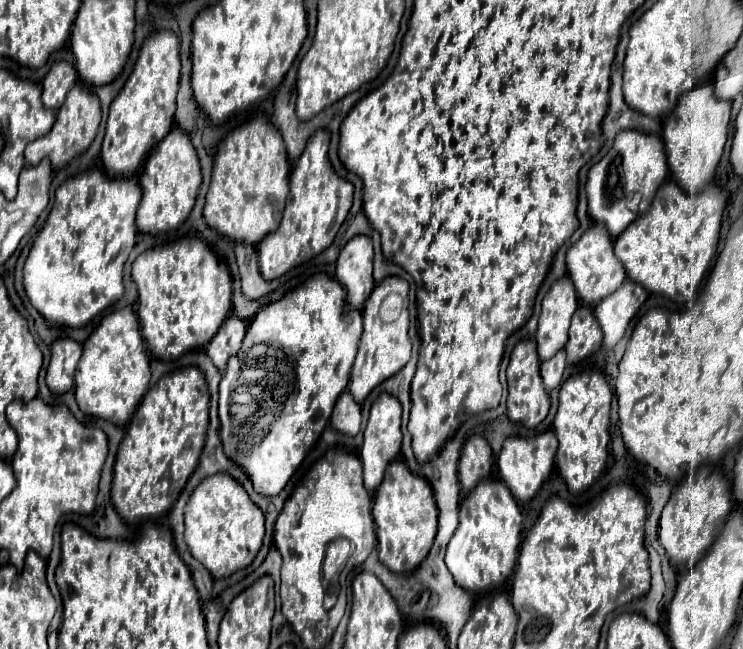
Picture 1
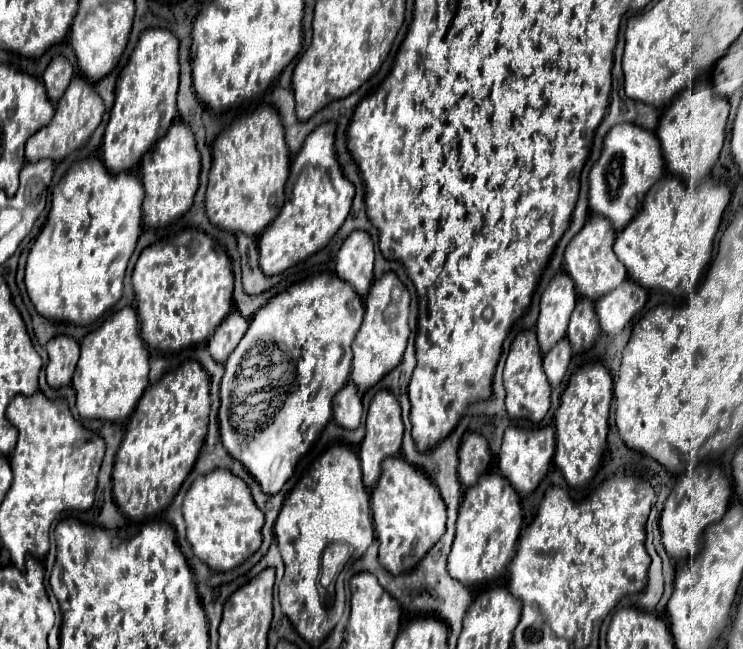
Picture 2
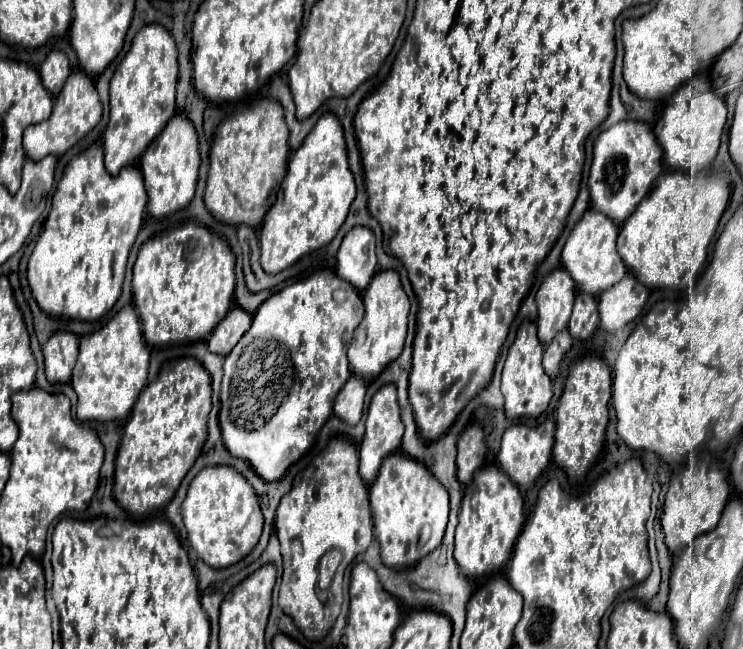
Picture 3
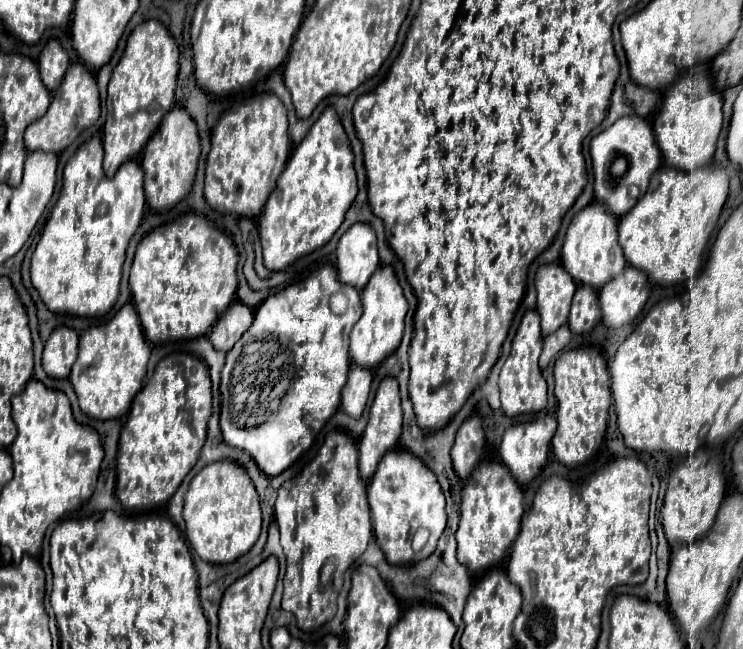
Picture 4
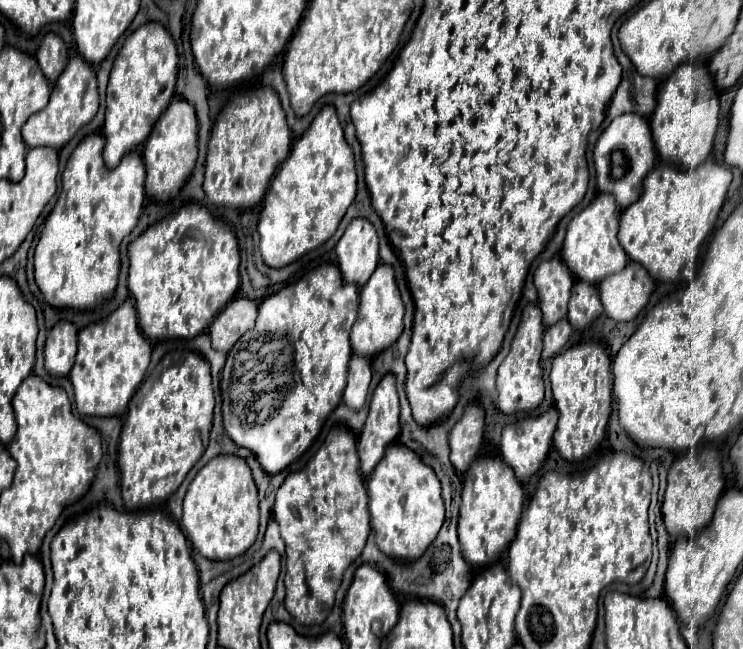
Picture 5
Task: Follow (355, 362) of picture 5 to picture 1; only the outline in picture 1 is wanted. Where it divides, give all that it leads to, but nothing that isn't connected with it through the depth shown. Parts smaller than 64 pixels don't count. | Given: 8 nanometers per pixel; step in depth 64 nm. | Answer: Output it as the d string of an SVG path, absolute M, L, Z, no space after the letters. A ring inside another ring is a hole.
M342 392L330 418L330 426L346 436L356 436L360 430L360 404L350 392Z

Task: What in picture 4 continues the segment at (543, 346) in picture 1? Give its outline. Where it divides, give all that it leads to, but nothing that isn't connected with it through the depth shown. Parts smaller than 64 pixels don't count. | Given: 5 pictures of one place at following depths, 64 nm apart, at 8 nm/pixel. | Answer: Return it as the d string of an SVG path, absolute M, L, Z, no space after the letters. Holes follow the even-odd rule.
M554 262L540 266L536 272L536 290L538 290L538 314L542 320L542 336L550 336L556 328L568 322L572 296L576 284L564 266Z

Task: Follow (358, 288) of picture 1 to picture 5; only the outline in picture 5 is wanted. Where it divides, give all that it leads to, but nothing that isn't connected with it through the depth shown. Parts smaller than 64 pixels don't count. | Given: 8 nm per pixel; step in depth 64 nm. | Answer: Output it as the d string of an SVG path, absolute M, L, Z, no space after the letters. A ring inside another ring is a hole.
M364 218L352 220L336 244L336 256L342 280L364 286L378 266L378 236L374 226Z

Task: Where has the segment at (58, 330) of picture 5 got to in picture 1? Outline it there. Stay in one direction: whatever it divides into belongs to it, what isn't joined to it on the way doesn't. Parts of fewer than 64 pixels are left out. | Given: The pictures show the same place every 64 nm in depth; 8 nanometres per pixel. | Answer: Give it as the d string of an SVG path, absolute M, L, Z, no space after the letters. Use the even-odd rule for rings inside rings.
M60 338L52 346L46 384L54 396L60 396L74 386L74 370L82 354L82 346L70 338Z

